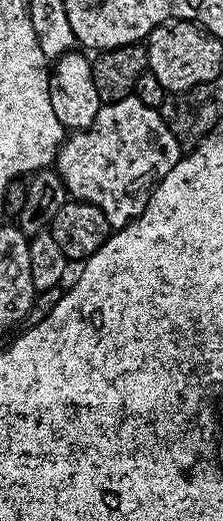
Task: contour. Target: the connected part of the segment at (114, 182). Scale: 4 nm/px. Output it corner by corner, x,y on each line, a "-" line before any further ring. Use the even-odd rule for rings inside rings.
131,96
122,101
102,104
88,129
70,132
56,150
55,172
61,177
65,192
72,200
99,207
110,226
120,227
144,212
154,185
165,178
167,171
171,171
171,167
175,167
175,163
180,161
182,156
182,142
177,141
175,135
171,135
160,112
139,103
137,97

